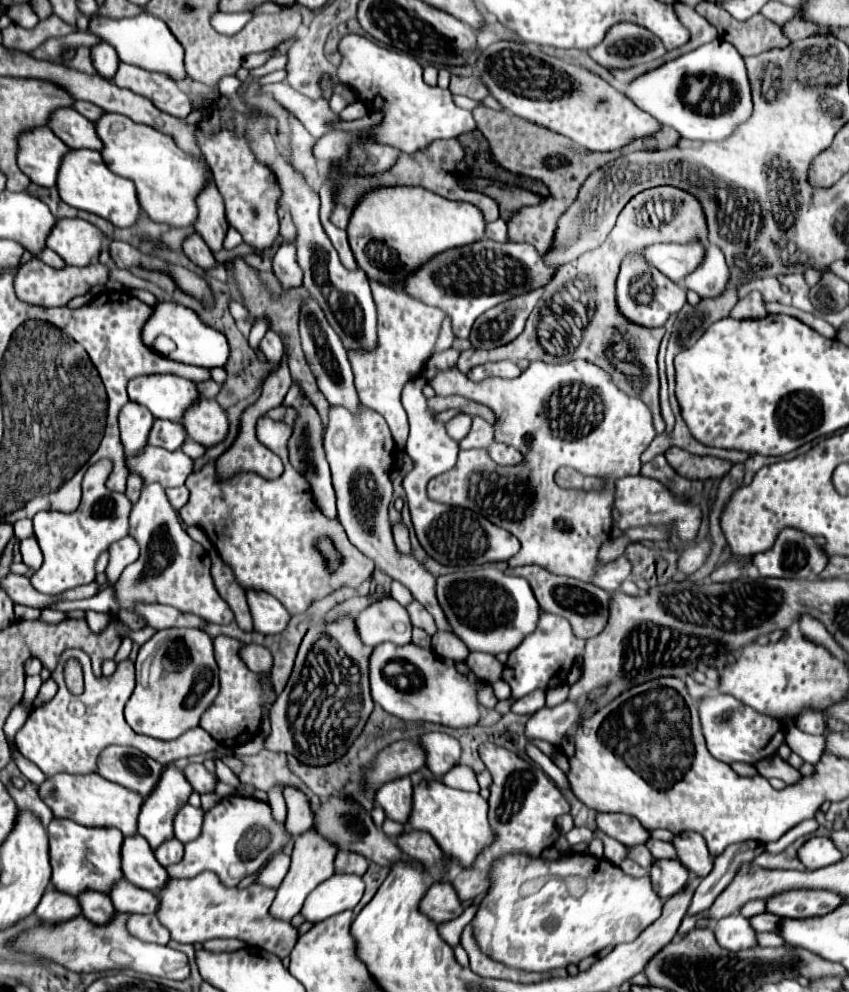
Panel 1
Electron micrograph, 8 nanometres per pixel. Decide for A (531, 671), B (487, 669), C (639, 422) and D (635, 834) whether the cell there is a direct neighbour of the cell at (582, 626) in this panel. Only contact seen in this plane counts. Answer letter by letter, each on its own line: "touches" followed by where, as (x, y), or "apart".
A: touches (566, 620)
B: apart
C: touches (562, 575)
D: apart

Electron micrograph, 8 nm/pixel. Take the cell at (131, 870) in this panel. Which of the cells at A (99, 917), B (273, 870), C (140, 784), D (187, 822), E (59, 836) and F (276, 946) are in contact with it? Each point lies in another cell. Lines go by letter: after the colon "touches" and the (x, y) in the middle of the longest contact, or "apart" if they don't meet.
A: apart
B: apart
C: apart
D: apart
E: touches (121, 859)
F: touches (164, 887)

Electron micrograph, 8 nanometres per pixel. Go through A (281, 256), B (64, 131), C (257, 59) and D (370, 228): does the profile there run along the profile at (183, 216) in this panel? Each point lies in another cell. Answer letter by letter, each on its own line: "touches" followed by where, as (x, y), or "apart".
A: apart
B: touches (99, 136)
C: apart
D: apart

